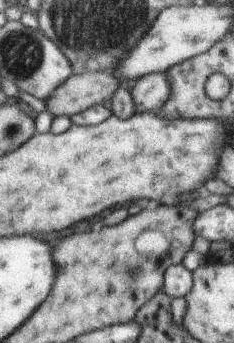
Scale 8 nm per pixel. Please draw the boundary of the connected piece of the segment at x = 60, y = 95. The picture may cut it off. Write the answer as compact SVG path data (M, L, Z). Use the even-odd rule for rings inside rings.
M104 71L73 74L68 81L64 82L64 85L53 91L53 95L43 99L45 103L44 110L48 110L53 117L71 117L80 111L85 111L89 106L103 104L104 101L111 100L119 84L120 81L117 77L113 77L113 75Z

